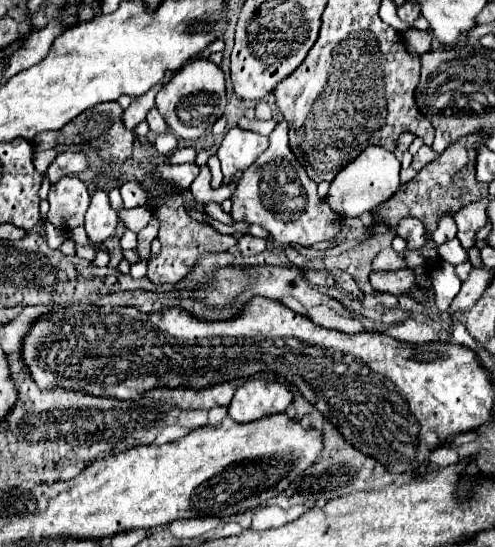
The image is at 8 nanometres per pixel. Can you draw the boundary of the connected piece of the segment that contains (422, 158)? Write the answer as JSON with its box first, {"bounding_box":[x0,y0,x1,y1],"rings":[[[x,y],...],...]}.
{"bounding_box":[412,145,436,171],"rings":[[[422,145],[422,147],[420,147],[420,151],[414,155],[412,167],[414,167],[416,171],[420,171],[426,163],[430,163],[430,161],[434,161],[434,159],[436,159],[434,149],[432,149],[432,147],[428,147],[428,145]]]}

